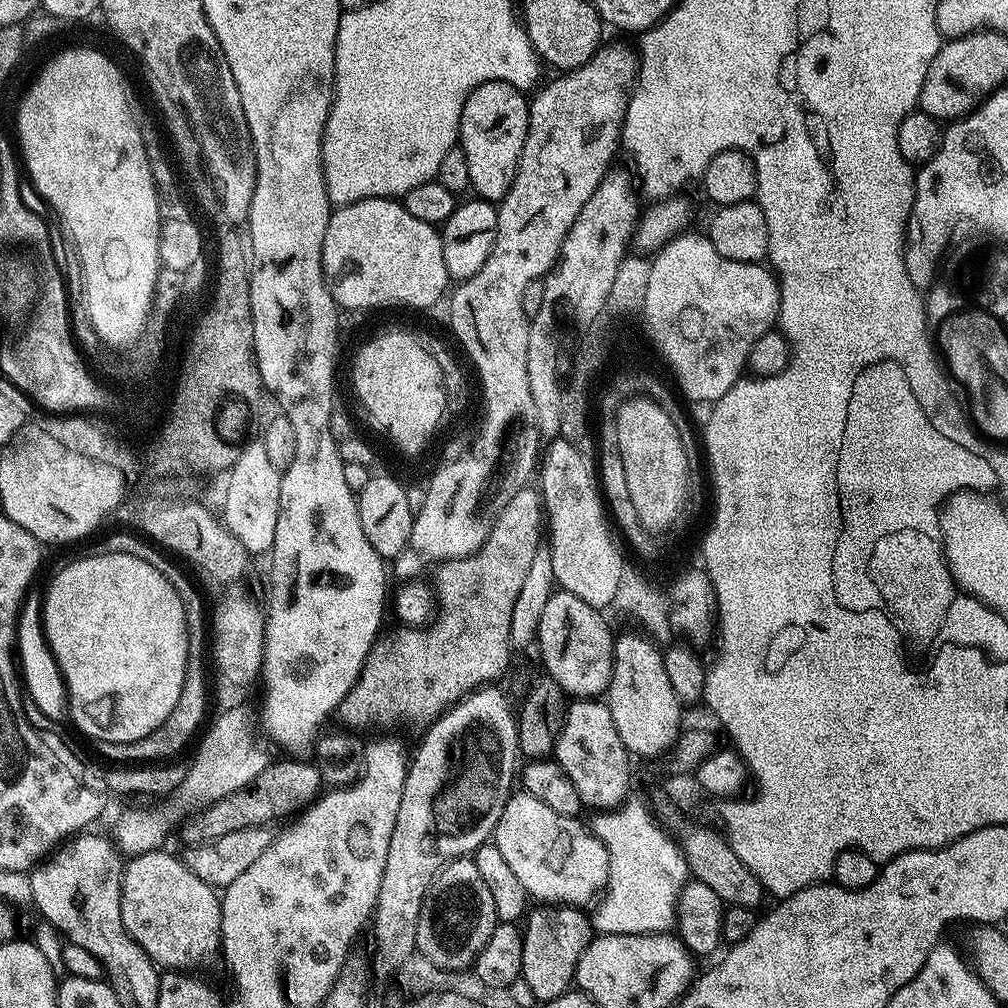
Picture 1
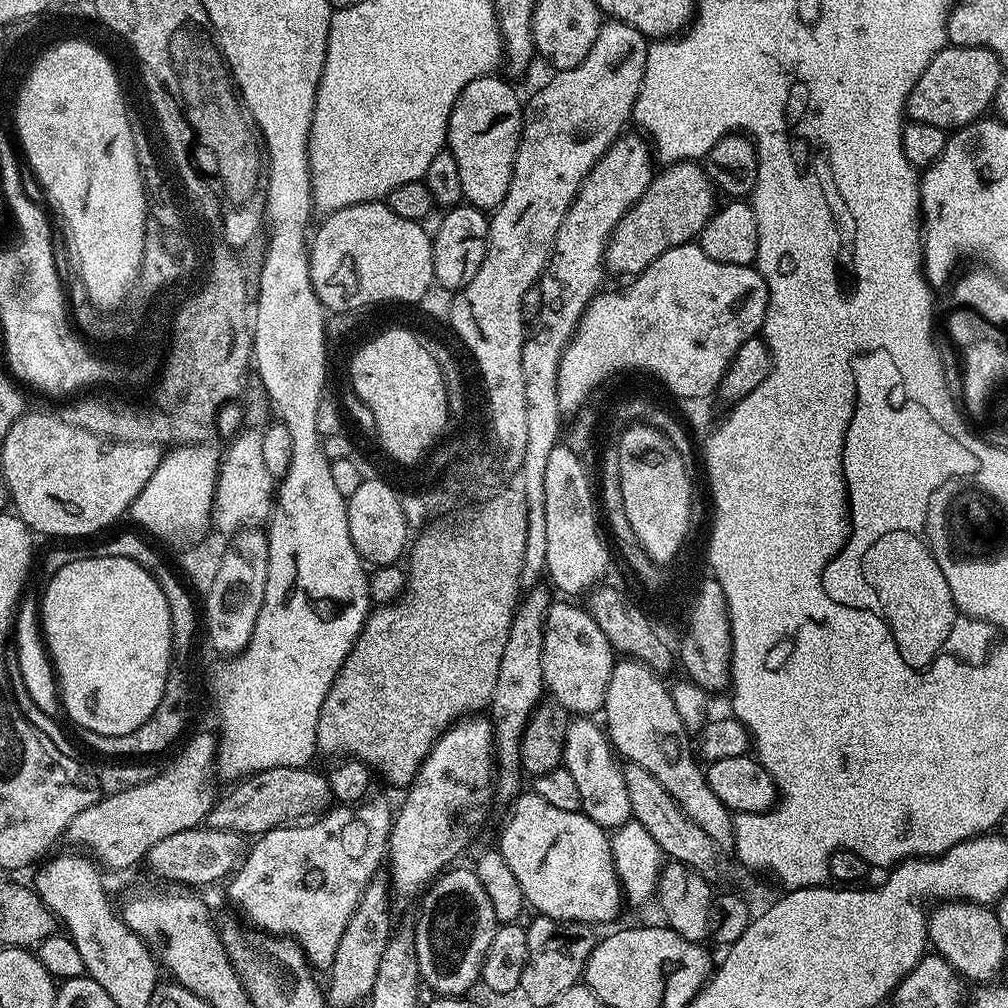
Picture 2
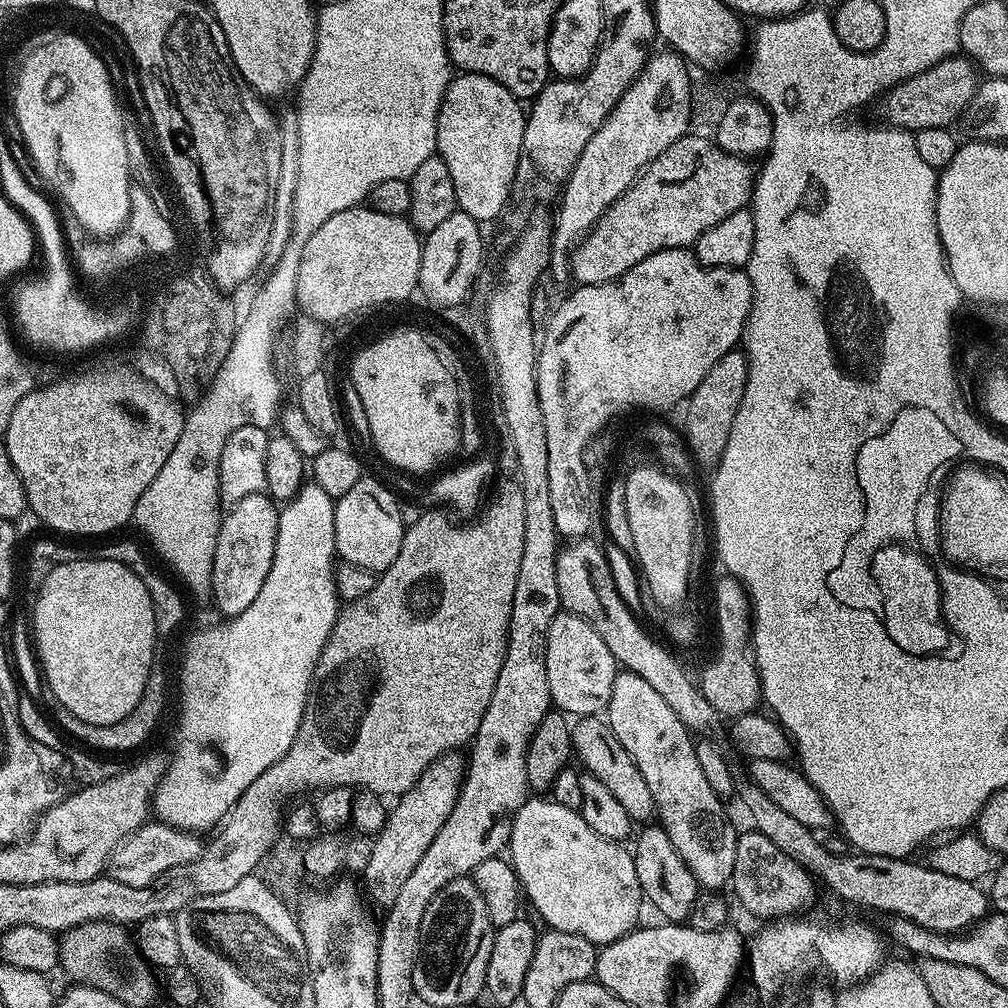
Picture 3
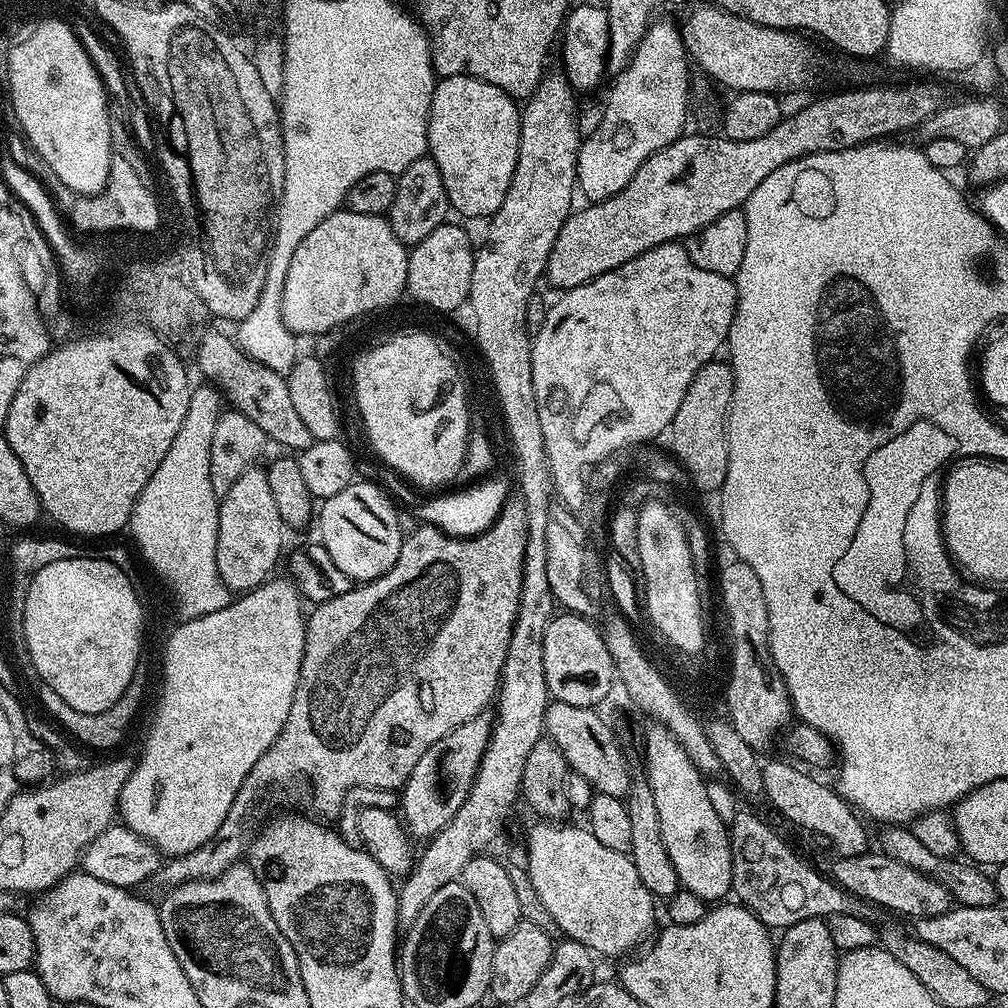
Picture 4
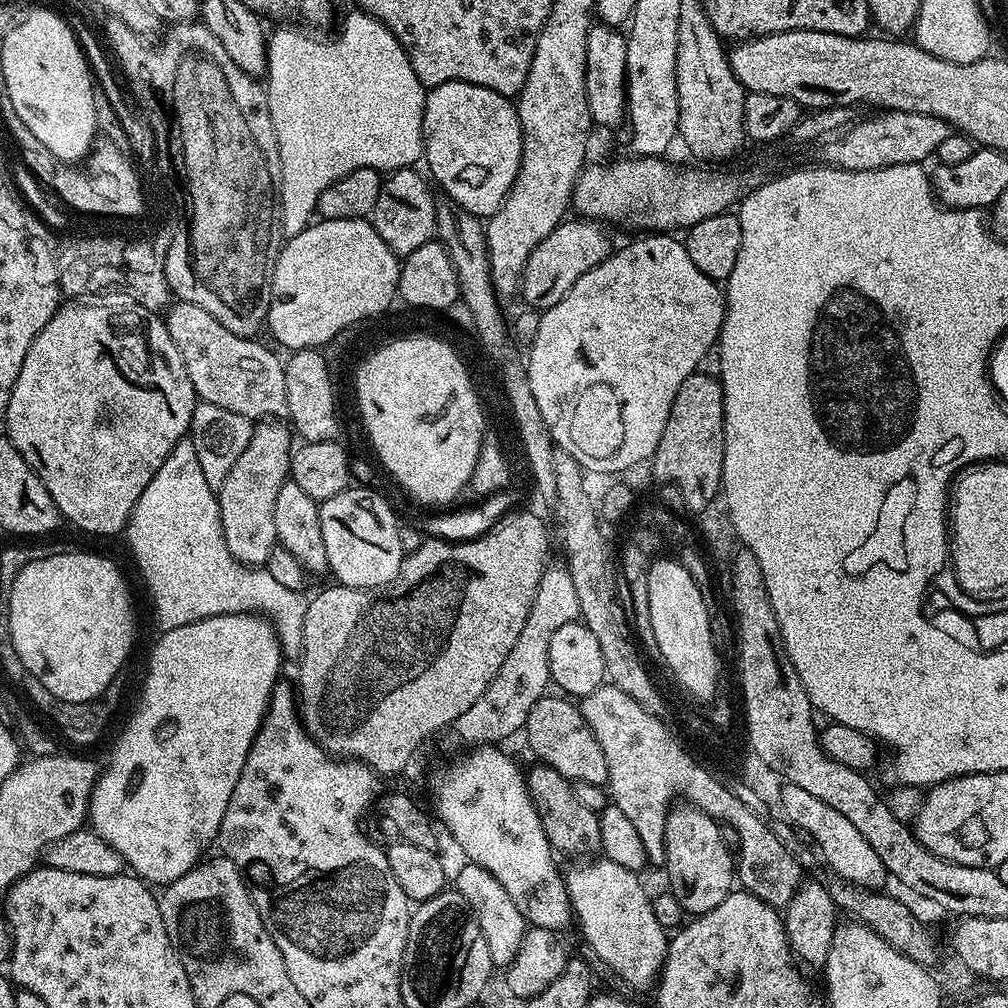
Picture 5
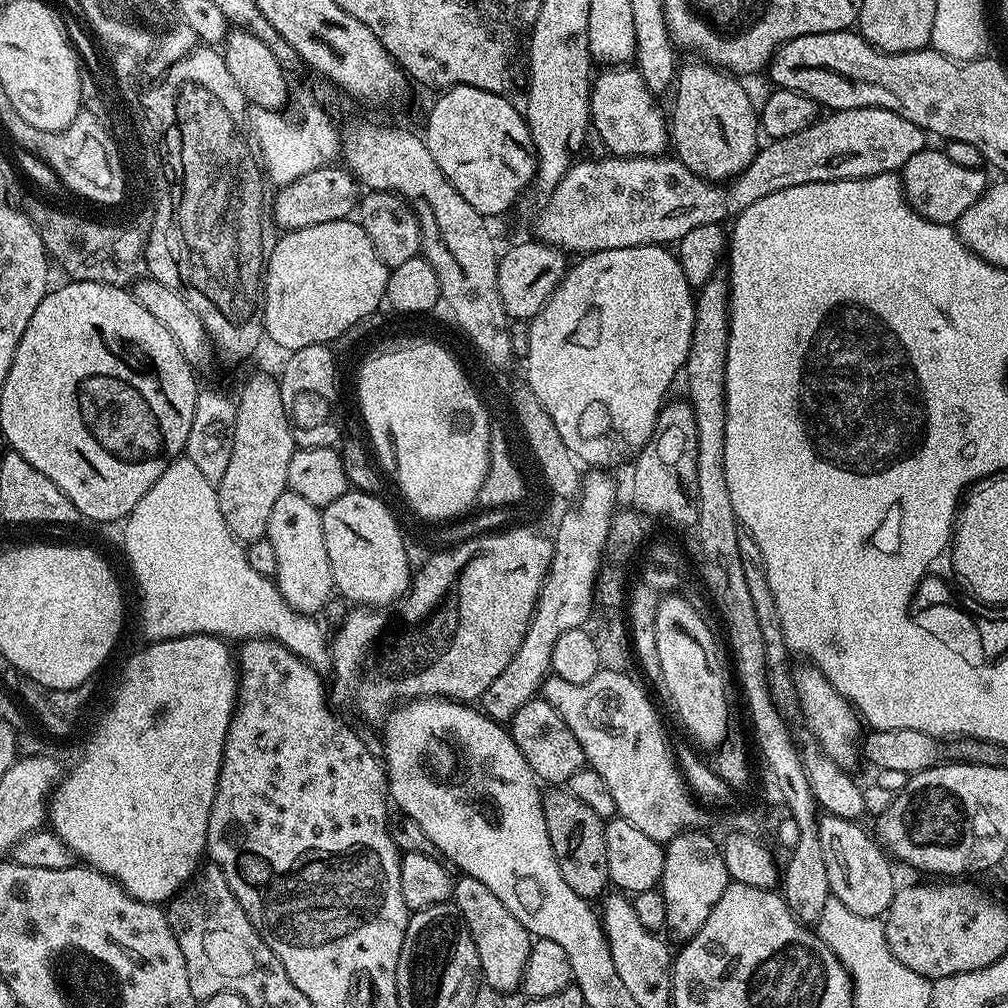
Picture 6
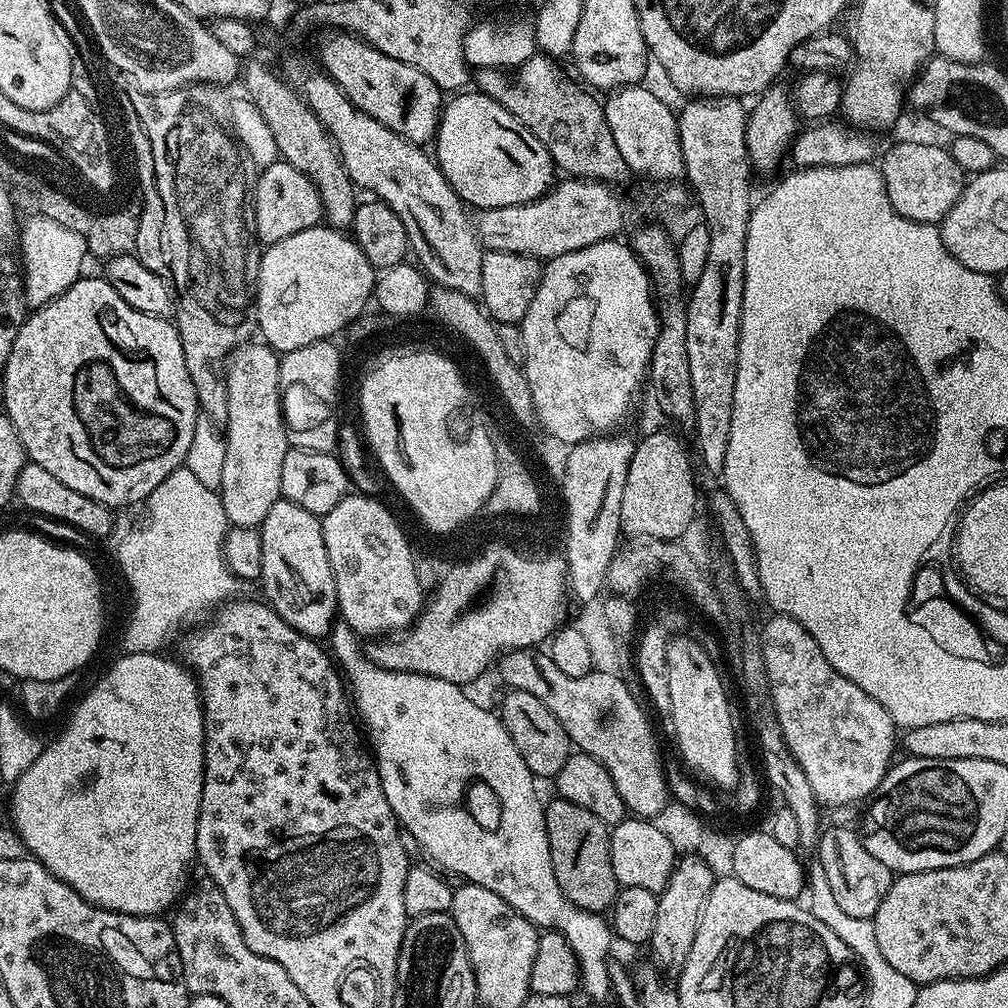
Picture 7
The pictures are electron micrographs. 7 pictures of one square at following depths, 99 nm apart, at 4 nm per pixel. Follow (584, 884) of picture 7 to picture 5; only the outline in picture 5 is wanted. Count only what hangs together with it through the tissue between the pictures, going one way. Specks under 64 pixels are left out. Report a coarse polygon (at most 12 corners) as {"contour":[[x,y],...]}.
{"contour":[[554,766],[527,769],[538,822],[561,857],[600,847],[600,817]]}

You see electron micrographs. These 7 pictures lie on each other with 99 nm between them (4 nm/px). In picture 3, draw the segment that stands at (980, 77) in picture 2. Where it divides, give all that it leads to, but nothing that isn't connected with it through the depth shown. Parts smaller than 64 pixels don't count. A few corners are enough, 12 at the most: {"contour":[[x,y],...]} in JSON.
{"contour":[[963,55],[879,97],[883,123],[906,132],[955,125],[978,87]]}

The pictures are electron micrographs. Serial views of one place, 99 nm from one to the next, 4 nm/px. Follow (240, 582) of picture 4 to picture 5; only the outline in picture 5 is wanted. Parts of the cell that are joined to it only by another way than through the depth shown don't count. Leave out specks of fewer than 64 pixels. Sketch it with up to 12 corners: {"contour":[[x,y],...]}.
{"contour":[[257,423],[218,491],[239,564],[267,565],[294,436]]}

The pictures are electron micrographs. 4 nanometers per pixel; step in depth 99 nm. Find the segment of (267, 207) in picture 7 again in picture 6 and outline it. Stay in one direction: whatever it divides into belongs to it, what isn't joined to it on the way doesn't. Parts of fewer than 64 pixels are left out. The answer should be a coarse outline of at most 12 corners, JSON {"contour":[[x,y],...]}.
{"contour":[[347,167],[319,168],[275,193],[281,229],[322,226],[357,211]]}

